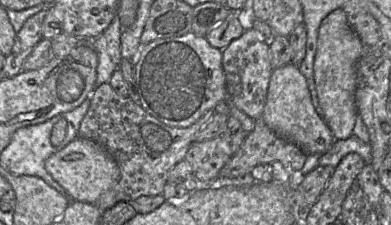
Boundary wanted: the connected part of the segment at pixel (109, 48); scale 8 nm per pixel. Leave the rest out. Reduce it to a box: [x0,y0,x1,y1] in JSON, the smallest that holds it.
[92,16,122,88]

